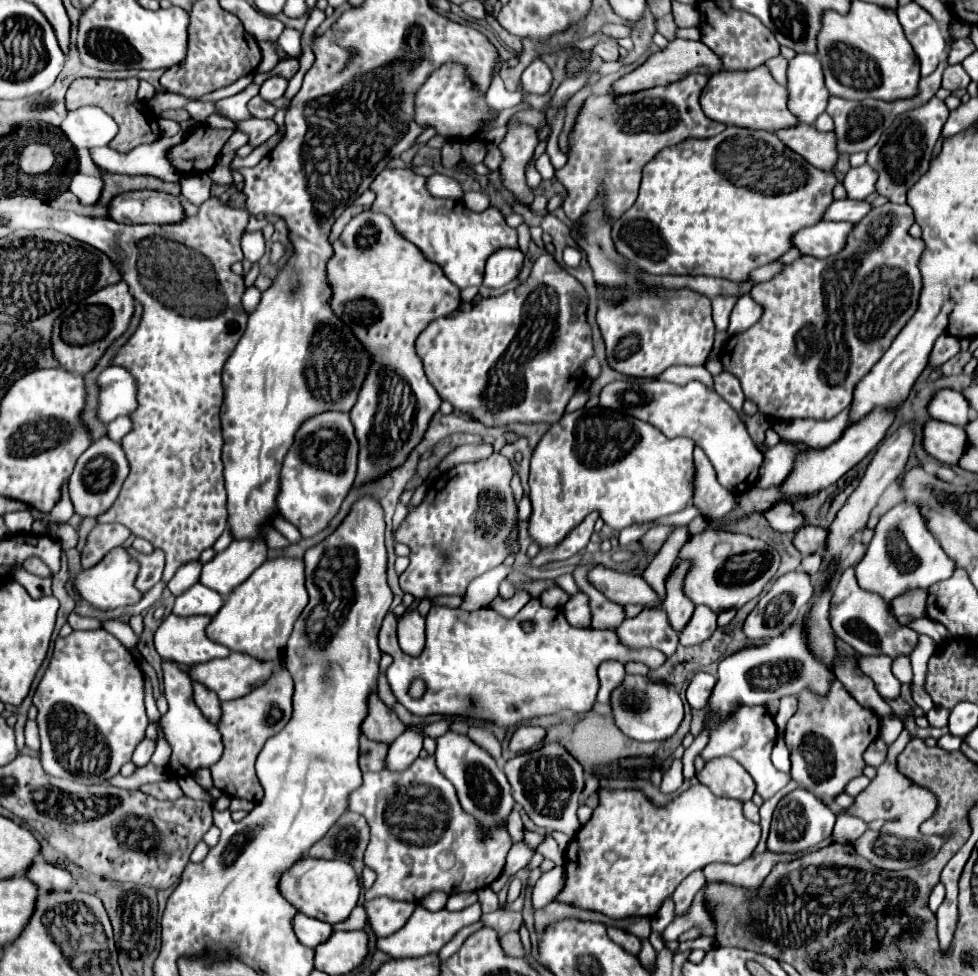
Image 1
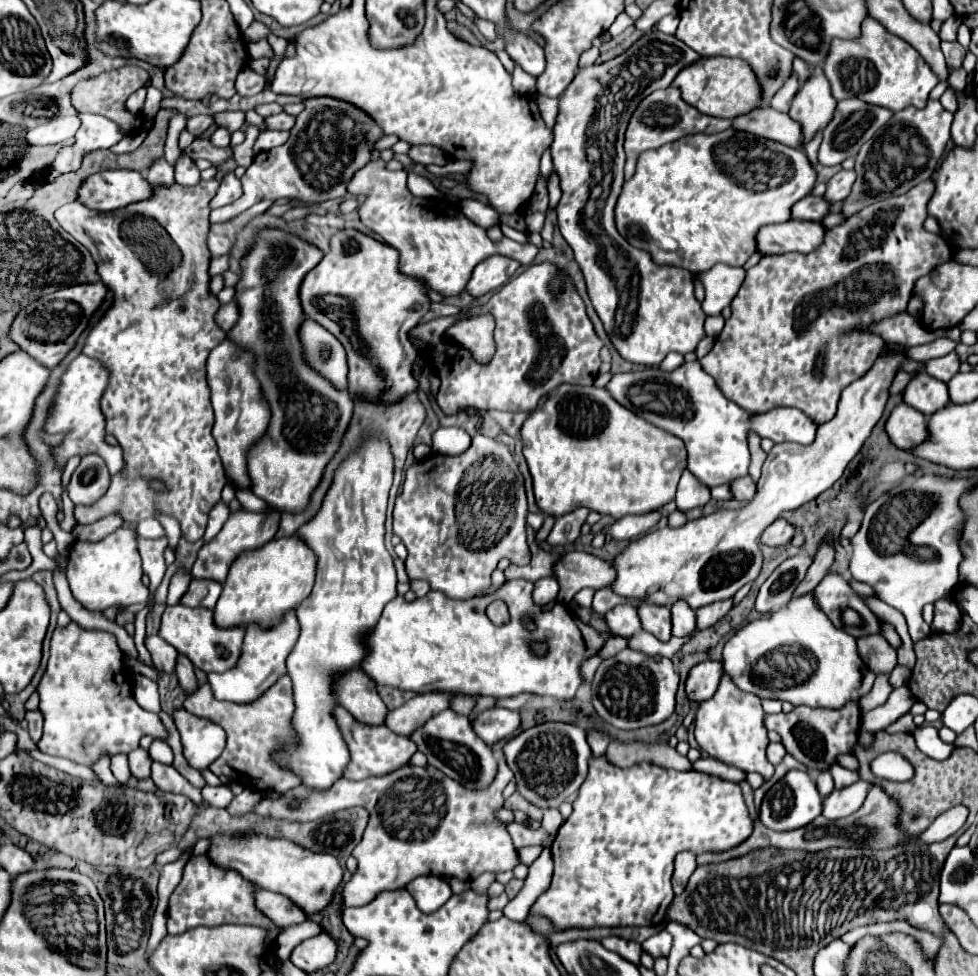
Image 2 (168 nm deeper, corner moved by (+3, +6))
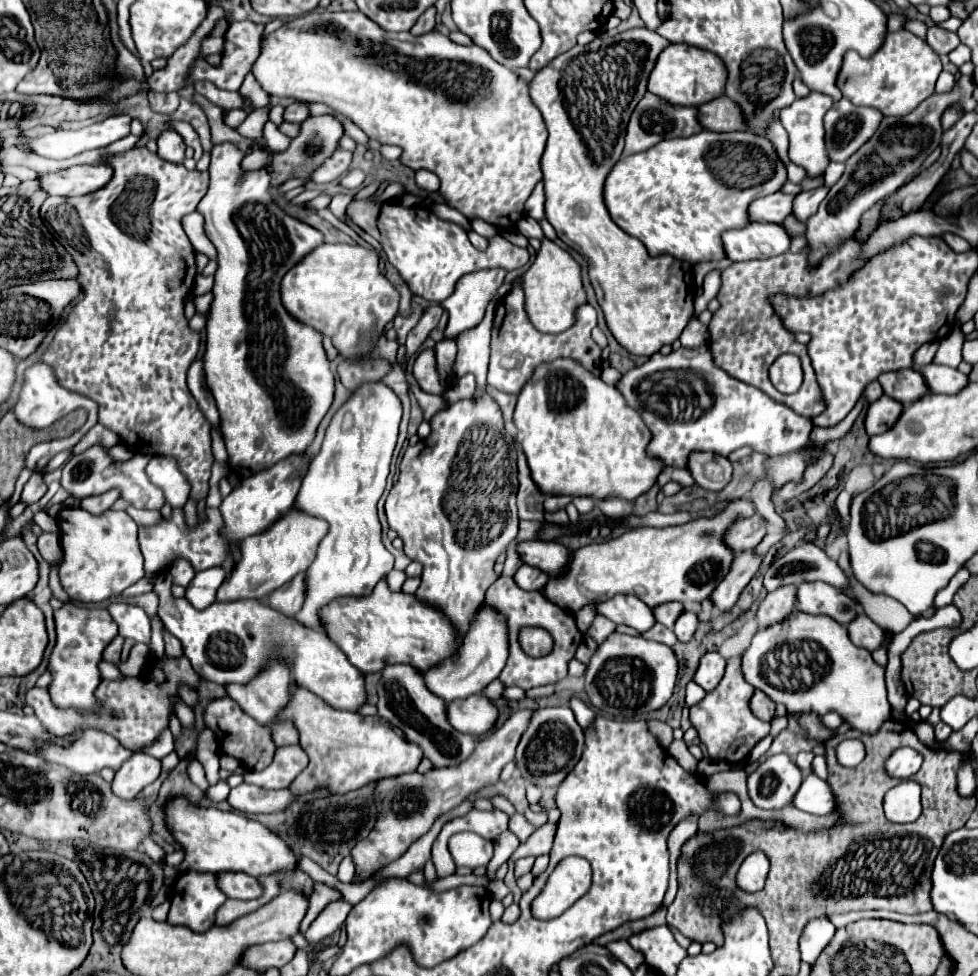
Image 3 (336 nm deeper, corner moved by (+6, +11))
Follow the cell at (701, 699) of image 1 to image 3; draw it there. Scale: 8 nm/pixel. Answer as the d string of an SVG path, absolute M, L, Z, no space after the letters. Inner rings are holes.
M706 653L694 673L694 683L698 683L704 691L714 689L724 675L724 667L726 661L718 653Z

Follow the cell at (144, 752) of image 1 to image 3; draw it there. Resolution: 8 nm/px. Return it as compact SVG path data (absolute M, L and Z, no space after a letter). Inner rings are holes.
M134 753L116 771L112 781L112 791L122 799L134 799L146 785L150 785L160 775L160 759L144 753Z

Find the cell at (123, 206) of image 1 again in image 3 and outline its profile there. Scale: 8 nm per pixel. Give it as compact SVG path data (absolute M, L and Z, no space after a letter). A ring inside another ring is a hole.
M106 163L100 165L76 165L64 171L40 175L42 189L48 195L62 195L62 197L78 197L86 193L94 193L102 189L102 185L110 183L114 169Z

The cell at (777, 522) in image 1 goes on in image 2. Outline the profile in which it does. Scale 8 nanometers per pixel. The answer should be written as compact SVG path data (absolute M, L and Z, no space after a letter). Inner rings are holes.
M751 476L731 480L729 488L731 488L733 498L735 498L735 500L743 500L743 502L749 502L749 500L753 498L753 494L755 494L755 484L753 484Z

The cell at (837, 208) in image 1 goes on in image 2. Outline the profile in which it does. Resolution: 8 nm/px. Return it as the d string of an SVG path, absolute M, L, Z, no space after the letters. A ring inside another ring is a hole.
M805 196L791 206L793 220L821 220L827 212L829 204L817 196Z

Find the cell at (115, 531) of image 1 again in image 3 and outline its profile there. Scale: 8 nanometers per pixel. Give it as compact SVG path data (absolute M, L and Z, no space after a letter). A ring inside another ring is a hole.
M110 489L110 491L102 493L102 495L82 499L82 509L90 511L90 513L104 513L106 509L112 509L112 505L118 499L120 499L120 489Z

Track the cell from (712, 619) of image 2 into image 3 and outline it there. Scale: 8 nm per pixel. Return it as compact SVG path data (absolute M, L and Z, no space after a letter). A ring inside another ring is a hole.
M752 551L738 553L734 557L730 573L722 579L722 583L714 589L710 595L710 601L718 611L728 611L736 605L742 589L750 583L750 579L756 575L758 567L762 563L762 557L756 557Z

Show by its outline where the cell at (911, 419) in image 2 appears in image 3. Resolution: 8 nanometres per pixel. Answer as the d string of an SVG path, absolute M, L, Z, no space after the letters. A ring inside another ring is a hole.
M886 395L870 403L868 413L866 413L866 423L864 423L868 435L878 435L890 429L890 425L894 425L894 421L898 421L898 417L902 415L902 409L904 409L902 403Z

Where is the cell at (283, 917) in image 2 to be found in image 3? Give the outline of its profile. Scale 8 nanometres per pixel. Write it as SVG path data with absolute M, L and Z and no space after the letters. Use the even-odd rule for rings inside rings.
M220 873L218 887L232 899L258 899L262 897L262 885L258 879L246 873Z

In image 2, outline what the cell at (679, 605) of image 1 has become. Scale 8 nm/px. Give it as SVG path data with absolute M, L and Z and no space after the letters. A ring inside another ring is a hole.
M675 602L671 606L673 614L673 636L689 636L695 630L695 612L685 606L685 602Z

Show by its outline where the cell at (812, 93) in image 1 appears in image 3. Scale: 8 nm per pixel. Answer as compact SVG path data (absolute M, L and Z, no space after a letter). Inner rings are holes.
M810 91L806 97L796 99L792 105L788 105L786 109L780 111L782 125L784 125L784 129L788 131L788 137L790 137L788 157L790 157L792 163L802 165L806 169L806 173L812 175L812 177L824 173L824 169L830 163L830 159L826 155L826 147L824 147L824 123L822 123L824 115L828 113L830 107L832 107L830 97Z

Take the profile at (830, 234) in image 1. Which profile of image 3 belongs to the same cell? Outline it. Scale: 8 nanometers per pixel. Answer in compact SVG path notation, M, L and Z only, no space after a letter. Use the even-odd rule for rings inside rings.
M748 223L742 229L726 231L722 235L726 257L732 261L768 259L790 251L792 235L784 225L774 223Z

